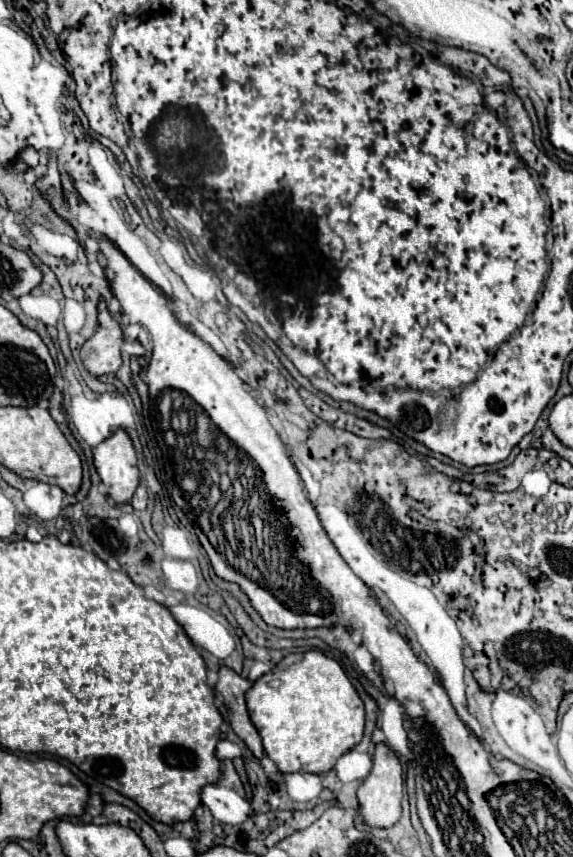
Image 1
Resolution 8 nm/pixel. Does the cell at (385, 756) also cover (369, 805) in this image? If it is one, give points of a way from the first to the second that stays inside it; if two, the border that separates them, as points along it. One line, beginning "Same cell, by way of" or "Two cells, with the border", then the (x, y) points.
Same cell, by way of (382, 781)

